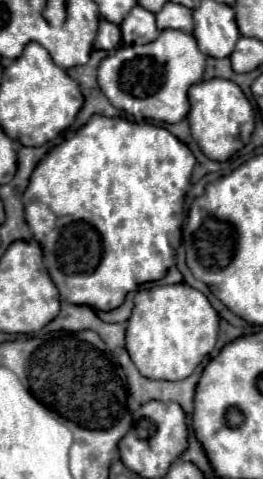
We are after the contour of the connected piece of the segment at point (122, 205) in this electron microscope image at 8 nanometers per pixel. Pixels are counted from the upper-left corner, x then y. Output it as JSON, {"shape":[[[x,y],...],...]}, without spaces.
{"shape":[[[94,114],[82,128],[76,130],[76,134],[68,140],[64,140],[62,144],[54,146],[34,168],[32,176],[30,176],[30,184],[24,190],[22,202],[24,202],[24,210],[26,210],[26,222],[36,238],[36,242],[42,246],[44,252],[44,264],[50,272],[50,278],[54,280],[54,284],[60,290],[60,296],[70,302],[70,304],[86,304],[94,310],[114,310],[118,308],[126,294],[136,290],[140,284],[144,282],[154,282],[164,278],[166,270],[172,266],[174,262],[174,246],[170,238],[180,238],[180,226],[184,222],[184,194],[190,184],[190,174],[192,168],[196,164],[194,154],[190,152],[190,148],[186,144],[182,144],[174,134],[170,134],[166,128],[154,126],[154,124],[136,124],[130,122],[126,118],[102,118],[98,114]]]}

